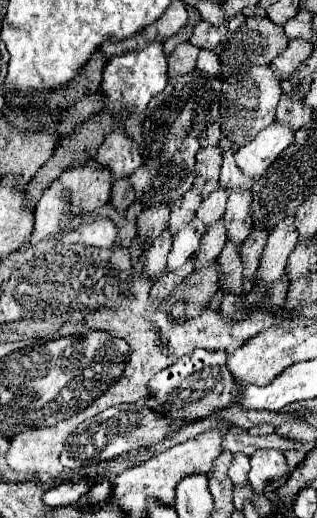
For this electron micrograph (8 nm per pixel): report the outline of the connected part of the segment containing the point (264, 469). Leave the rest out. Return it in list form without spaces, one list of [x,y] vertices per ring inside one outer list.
[[[260,450],[250,456],[250,486],[254,492],[268,494],[272,490],[272,482],[278,478],[286,478],[288,464],[282,452],[278,450]]]

